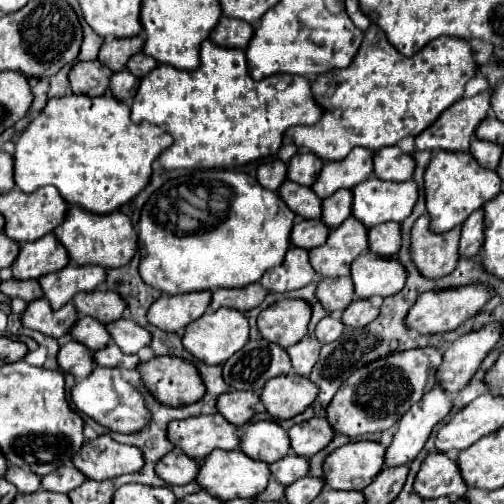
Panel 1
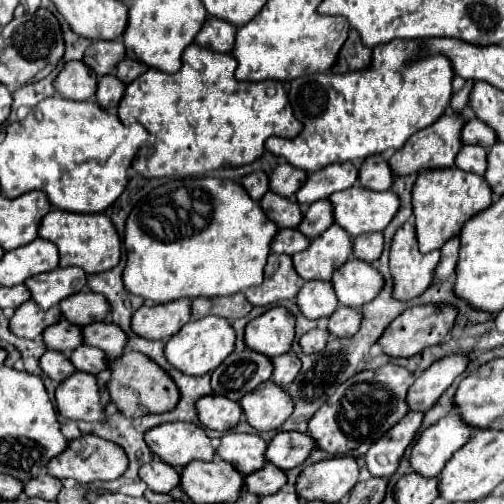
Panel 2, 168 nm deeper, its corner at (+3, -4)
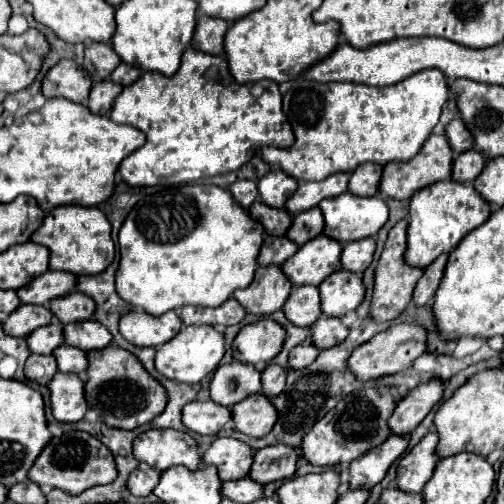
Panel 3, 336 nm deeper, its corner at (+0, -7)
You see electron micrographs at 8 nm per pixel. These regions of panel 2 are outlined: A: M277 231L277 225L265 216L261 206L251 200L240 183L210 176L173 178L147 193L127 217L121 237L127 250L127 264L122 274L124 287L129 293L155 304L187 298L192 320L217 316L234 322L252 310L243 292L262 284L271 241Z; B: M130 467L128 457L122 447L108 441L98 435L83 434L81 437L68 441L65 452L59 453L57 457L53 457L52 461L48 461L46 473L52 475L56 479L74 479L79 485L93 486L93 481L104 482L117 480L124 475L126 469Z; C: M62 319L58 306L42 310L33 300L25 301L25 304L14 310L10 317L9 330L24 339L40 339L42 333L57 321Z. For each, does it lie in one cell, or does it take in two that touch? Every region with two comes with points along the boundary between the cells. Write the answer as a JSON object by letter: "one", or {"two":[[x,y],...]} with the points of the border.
{"A":{"two":[[242,293],[239,291],[231,295],[209,298],[196,296],[190,300]]},"B":"one","C":"one"}

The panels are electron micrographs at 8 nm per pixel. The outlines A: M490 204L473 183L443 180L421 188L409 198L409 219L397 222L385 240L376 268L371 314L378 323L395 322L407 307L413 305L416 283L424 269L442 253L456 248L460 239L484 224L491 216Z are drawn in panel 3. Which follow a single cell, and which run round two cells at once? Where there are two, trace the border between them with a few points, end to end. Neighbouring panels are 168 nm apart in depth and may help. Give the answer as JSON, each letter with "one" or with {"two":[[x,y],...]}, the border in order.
{"A":{"two":[[408,220],[406,223],[404,259],[410,264],[423,269]]}}

